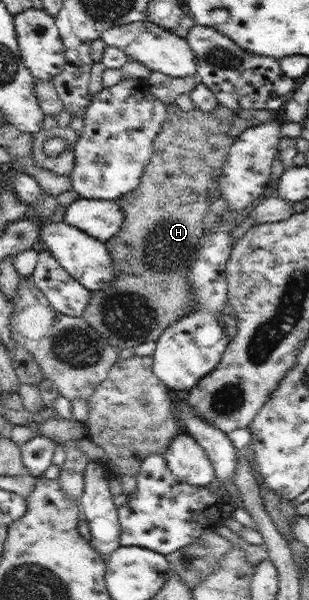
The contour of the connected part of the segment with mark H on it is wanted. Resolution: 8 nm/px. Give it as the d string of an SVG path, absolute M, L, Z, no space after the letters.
M171 103L167 108L167 115L159 135L153 141L153 157L149 161L148 165L145 165L145 171L141 176L140 185L133 189L129 194L121 197L120 204L121 210L124 214L124 223L121 230L117 235L113 236L111 239L107 240L106 247L111 253L111 258L113 259L113 264L115 267L115 281L98 293L93 293L89 305L85 308L83 312L82 319L89 323L90 327L93 327L101 336L108 339L111 344L121 351L125 348L135 348L137 345L143 345L147 341L157 341L159 337L174 323L179 321L179 319L189 316L191 311L197 307L197 294L195 294L195 288L193 287L193 282L189 280L189 271L191 271L194 262L197 260L198 254L200 253L200 248L202 245L204 230L202 227L202 220L204 217L211 212L211 204L221 197L221 186L223 178L223 165L225 165L227 155L235 141L236 136L238 136L244 129L255 127L267 120L273 118L273 113L269 110L258 110L258 109L227 109L225 105L218 104L211 113L203 113L201 109L193 109L189 113L181 111L177 107L177 103Z

